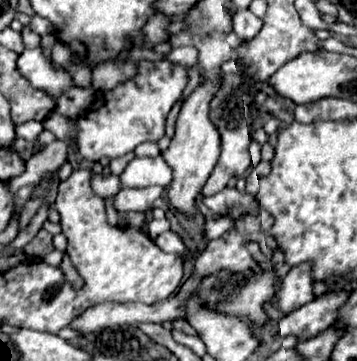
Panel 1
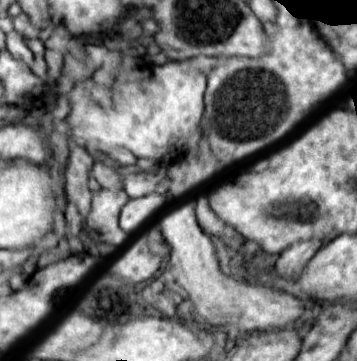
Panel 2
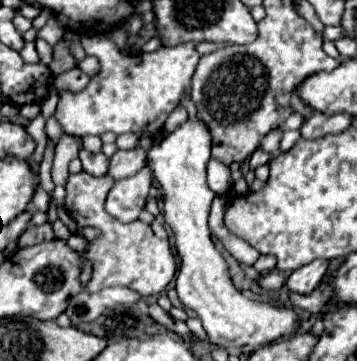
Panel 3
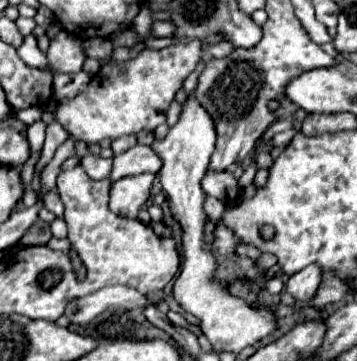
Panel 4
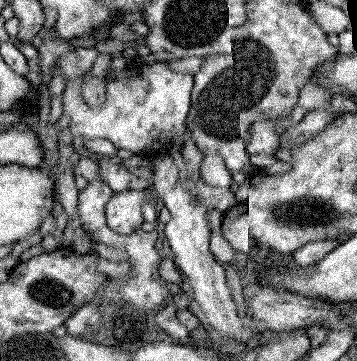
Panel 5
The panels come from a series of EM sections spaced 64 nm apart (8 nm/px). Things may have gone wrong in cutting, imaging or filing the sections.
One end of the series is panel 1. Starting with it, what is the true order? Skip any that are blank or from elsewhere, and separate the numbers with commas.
1, 4, 3, 2, 5

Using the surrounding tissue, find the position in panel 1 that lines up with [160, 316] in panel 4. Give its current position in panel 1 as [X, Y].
[161, 329]

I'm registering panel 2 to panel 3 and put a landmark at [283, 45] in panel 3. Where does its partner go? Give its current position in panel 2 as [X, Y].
[300, 65]

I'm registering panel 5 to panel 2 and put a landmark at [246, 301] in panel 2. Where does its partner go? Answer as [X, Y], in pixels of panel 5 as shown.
[258, 302]

